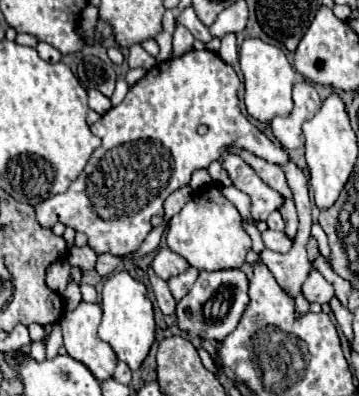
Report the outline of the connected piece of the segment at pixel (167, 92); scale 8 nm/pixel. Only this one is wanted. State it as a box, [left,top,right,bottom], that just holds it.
[35,49,289,255]

